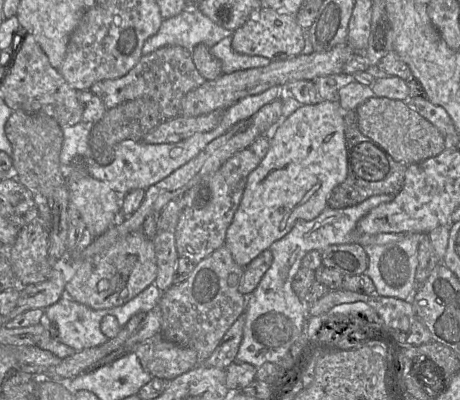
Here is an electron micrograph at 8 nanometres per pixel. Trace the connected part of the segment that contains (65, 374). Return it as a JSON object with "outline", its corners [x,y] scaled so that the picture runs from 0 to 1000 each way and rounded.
{"outline":[[[296,785],[287,790],[276,810],[263,818],[252,843],[235,848],[220,865],[180,873],[135,898],[126,913],[102,925],[96,940],[111,950],[148,950],[148,945],[161,945],[183,933],[209,905],[265,868],[296,828],[315,788]]]}

